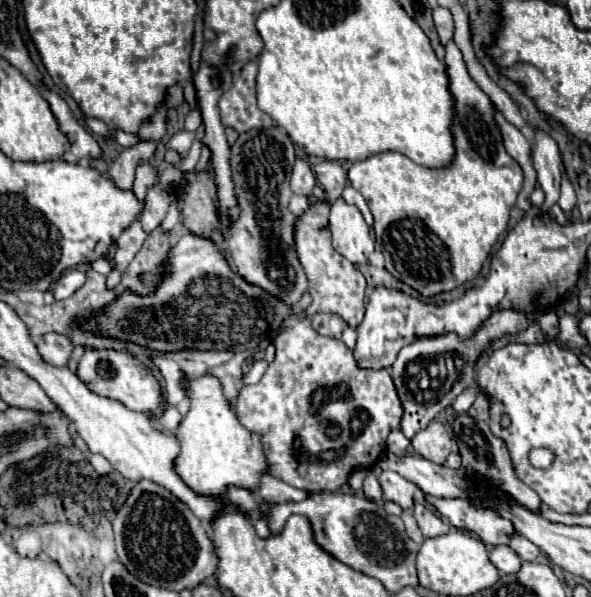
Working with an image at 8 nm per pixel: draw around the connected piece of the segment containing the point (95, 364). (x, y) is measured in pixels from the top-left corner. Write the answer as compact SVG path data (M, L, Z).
M87 349L79 361L77 377L97 395L121 401L127 409L137 413L155 411L161 403L161 391L157 379L151 371L127 351L113 351L113 349Z

